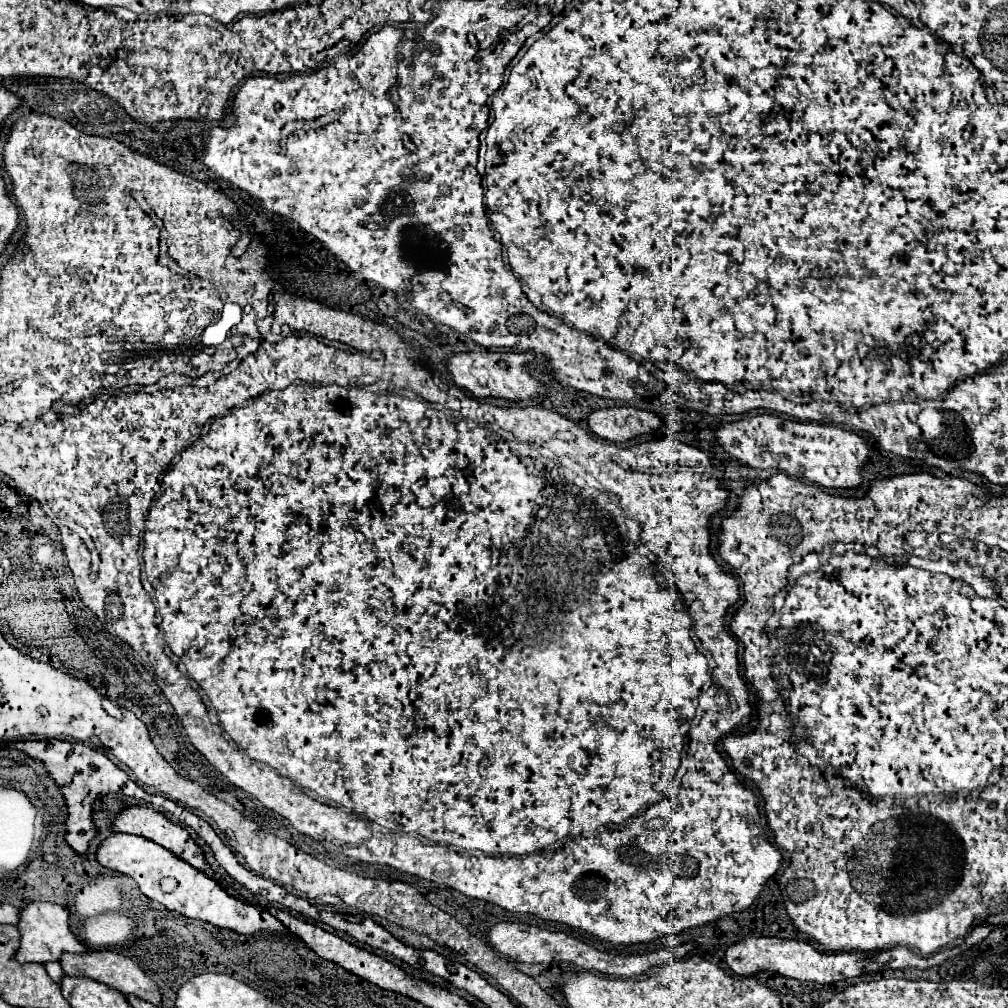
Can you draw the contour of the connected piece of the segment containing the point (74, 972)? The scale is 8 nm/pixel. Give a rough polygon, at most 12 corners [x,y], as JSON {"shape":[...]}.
{"shape":[[114,951],[64,953],[70,977],[88,977],[126,997],[162,1003],[158,985]]}

